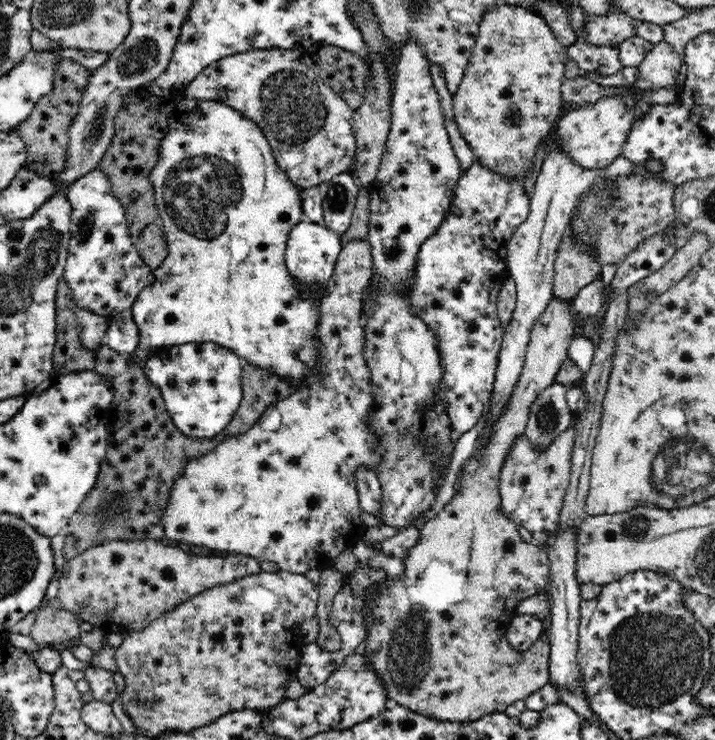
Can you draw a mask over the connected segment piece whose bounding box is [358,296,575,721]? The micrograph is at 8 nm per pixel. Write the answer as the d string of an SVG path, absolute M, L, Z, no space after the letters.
M553 296L545 308L545 311L536 319L535 325L531 330L530 342L527 344L526 356L523 357L522 372L519 374L518 380L511 389L511 396L508 398L504 410L496 422L490 428L490 434L480 442L480 446L476 447L476 451L470 456L470 463L462 468L463 477L461 478L461 487L456 488L456 493L451 500L444 506L444 508L434 517L430 519L421 528L421 539L417 546L408 552L408 558L403 560L404 577L401 581L388 580L388 588L384 588L381 594L374 591L365 598L365 626L367 630L366 638L359 644L358 651L369 656L369 664L371 668L382 675L382 683L386 689L387 695L392 700L396 700L398 705L405 705L406 708L413 709L414 712L427 716L432 720L446 720L446 721L468 721L478 720L487 713L492 713L495 710L506 709L510 704L524 700L536 690L540 690L542 686L550 683L549 680L549 635L548 632L543 632L537 639L535 648L531 652L516 652L507 641L507 624L509 621L508 616L512 612L515 604L518 601L530 598L541 591L545 590L545 586L549 582L549 560L546 554L546 547L533 543L528 545L519 532L518 525L516 525L509 517L503 512L501 507L501 495L499 492L499 481L506 459L509 458L508 454L512 451L512 447L518 439L526 434L526 426L530 418L530 408L533 407L534 401L541 395L541 392L546 390L550 385L555 383L555 378L558 369L562 363L568 359L567 352L568 346L575 337L571 322L571 300L561 299Z

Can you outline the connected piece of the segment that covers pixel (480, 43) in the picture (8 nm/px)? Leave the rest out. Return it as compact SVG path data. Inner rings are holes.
M500 2L486 12L471 52L471 58L452 96L454 124L474 151L475 162L493 174L522 178L536 154L540 140L552 132L562 110L561 86L565 81L566 48L556 39L542 17L514 5Z

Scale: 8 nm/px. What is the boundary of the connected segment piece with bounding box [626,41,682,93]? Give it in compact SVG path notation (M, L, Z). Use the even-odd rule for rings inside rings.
M660 42L638 64L635 81L626 87L640 88L643 93L656 88L672 88L680 72L681 61L682 56L668 42Z

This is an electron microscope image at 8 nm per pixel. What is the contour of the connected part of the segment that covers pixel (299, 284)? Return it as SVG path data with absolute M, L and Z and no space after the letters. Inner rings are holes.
M302 220L290 228L287 233L287 242L284 252L287 274L293 278L293 285L297 288L297 296L301 300L314 300L322 296L327 281L334 272L334 266L342 245L336 231L324 226L322 223L315 223Z

